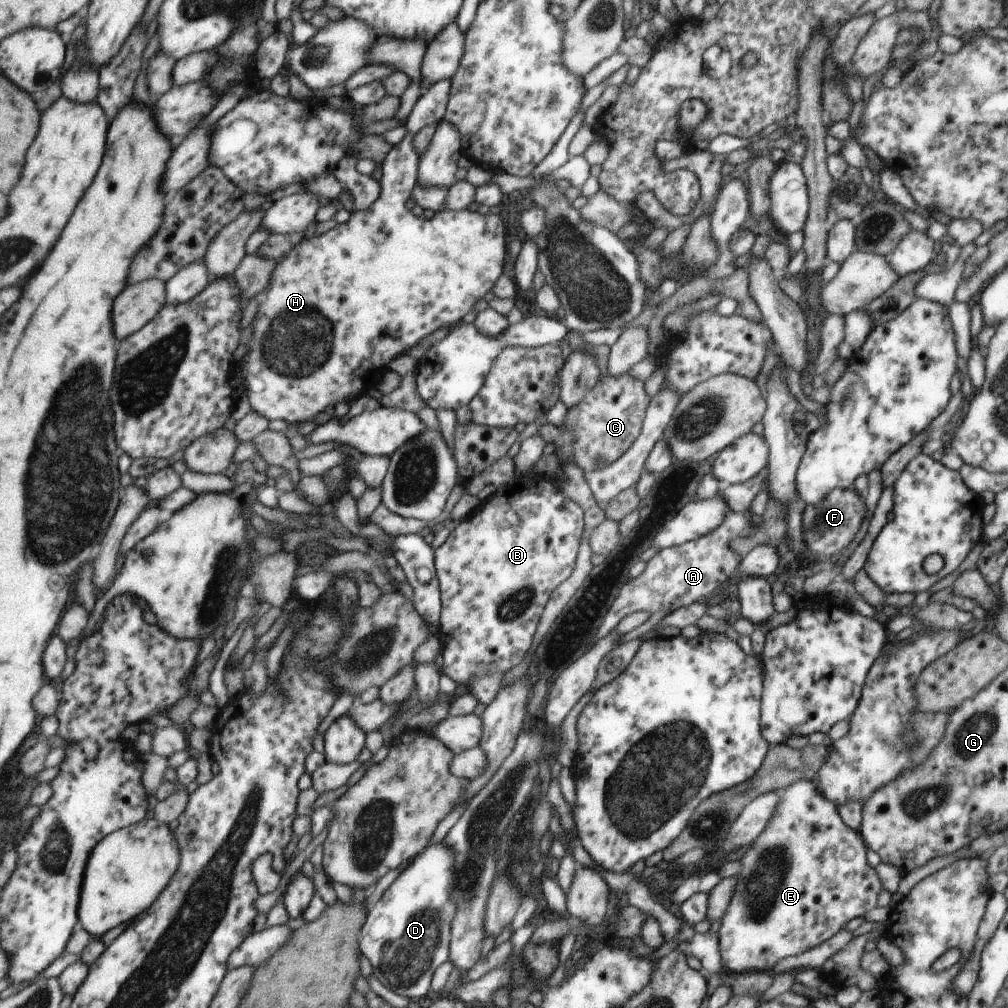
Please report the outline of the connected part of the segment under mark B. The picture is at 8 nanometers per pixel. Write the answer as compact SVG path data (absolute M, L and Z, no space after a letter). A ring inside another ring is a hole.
M516 476L508 486L497 489L495 494L484 504L481 504L464 520L460 521L456 528L450 532L446 541L436 550L433 550L434 568L438 577L442 607L439 620L439 638L442 644L443 661L440 670L454 682L457 682L457 686L468 685L471 679L478 676L486 676L486 674L492 674L492 672L505 673L510 668L518 666L524 660L524 656L526 656L526 652L528 652L528 648L534 640L536 624L540 620L540 614L542 614L546 602L550 600L550 594L572 574L574 564L576 564L580 538L582 538L582 532L584 532L584 510L576 502L572 502L570 498L566 498L562 494L564 488L564 486L556 488L554 480L547 476L538 478Z

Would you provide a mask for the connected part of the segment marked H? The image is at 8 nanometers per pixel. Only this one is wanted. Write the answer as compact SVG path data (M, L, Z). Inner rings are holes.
M444 78L436 84L432 84L428 90L425 90L409 114L407 124L408 134L397 145L393 145L383 160L382 178L380 180L381 192L378 199L365 210L356 211L347 223L342 223L338 228L333 228L323 234L318 234L312 238L306 238L300 246L296 246L286 258L278 263L278 268L272 274L272 282L265 289L266 298L261 300L259 306L258 319L254 321L254 339L249 343L250 351L244 356L241 363L241 374L245 381L245 388L249 393L251 406L256 412L262 413L262 416L270 418L271 421L286 420L290 423L304 422L320 412L326 411L330 407L335 407L341 402L351 402L368 391L375 391L376 383L385 373L385 369L397 360L396 356L414 346L420 338L426 334L434 332L442 327L456 324L462 316L466 316L472 306L484 298L488 290L496 284L502 268L504 268L504 256L506 256L506 246L504 246L504 224L500 216L496 213L481 214L478 211L464 210L446 210L435 212L434 216L426 219L424 216L414 216L412 211L406 208L406 202L413 194L413 188L417 185L417 172L420 166L420 156L413 150L413 138L420 132L421 128L430 123L439 124L446 114L446 107L450 100L450 82L452 78Z

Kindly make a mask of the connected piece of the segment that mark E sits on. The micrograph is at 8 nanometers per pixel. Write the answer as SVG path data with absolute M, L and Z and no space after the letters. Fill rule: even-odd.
M816 780L794 781L786 790L777 790L777 794L780 804L776 806L772 822L766 824L764 832L750 843L750 848L740 858L742 870L736 875L738 884L732 902L721 918L720 954L722 966L728 973L764 973L780 960L820 946L844 930L852 919L879 906L882 886L874 868L868 866L867 846L860 834L845 823L834 801L818 792Z

